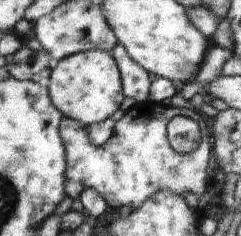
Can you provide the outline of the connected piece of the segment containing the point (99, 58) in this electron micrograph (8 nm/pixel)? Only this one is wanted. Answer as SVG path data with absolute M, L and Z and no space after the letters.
M93 49L78 52L51 64L50 84L51 102L64 117L76 120L84 127L103 122L119 110L123 96L123 84L117 64L108 51Z

